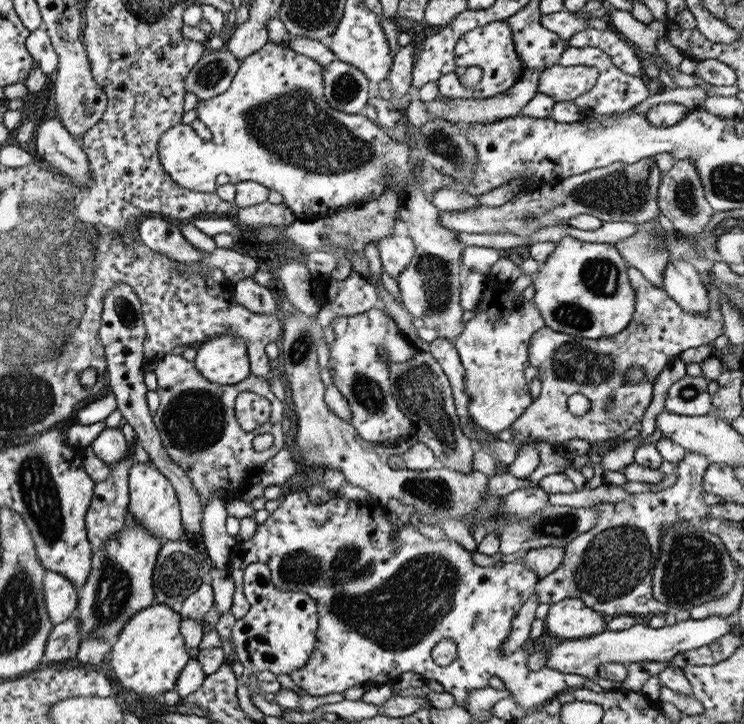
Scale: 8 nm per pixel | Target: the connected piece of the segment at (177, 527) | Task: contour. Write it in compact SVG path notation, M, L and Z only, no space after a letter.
M149 459L148 463L133 463L128 470L128 500L126 513L144 526L150 535L161 541L177 540L185 535L180 523L178 499L167 477Z

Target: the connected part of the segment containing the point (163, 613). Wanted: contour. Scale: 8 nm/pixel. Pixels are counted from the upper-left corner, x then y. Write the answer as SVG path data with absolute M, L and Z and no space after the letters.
M154 603L129 617L107 652L111 672L123 688L133 690L140 698L153 699L173 689L177 675L189 660L179 630L180 619L181 616L165 603Z

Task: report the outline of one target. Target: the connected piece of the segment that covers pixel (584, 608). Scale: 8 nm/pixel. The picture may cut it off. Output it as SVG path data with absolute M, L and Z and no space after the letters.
M575 597L550 604L543 622L545 636L557 641L587 638L606 629L599 613Z

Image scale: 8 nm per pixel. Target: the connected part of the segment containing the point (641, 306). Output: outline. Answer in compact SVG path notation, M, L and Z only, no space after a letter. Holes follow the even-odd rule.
M627 267L627 278L634 294L634 311L631 315L630 323L617 334L599 339L581 339L562 332L555 332L548 326L543 325L538 328L530 338L527 354L529 367L537 370L537 377L540 381L540 392L537 398L529 404L523 414L513 421L511 427L511 441L509 443L499 441L495 434L479 431L468 421L468 428L474 432L471 443L475 450L494 451L491 453L497 461L509 465L517 454L517 449L521 445L536 445L539 442L555 445L563 445L571 439L581 439L589 444L597 444L600 441L607 441L621 435L624 431L633 426L638 426L643 413L652 400L653 380L659 376L659 372L664 370L675 359L679 358L680 352L688 348L712 343L715 338L723 335L723 317L719 309L710 306L708 311L702 315L688 313L684 311L674 300L665 294L661 287L651 284L640 272L639 269ZM639 366L645 374L645 379L637 385L629 385L625 381L625 374L633 368ZM573 394L581 394L589 402L589 411L585 415L573 416L567 412L567 398Z

